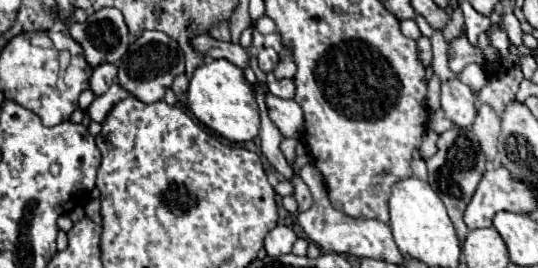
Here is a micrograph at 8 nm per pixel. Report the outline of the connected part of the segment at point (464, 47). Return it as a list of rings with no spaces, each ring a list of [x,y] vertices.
[[[462,32],[458,38],[454,38],[448,44],[448,58],[450,58],[450,68],[458,76],[468,64],[486,64],[484,52],[478,46],[472,46],[466,38],[466,32]]]

